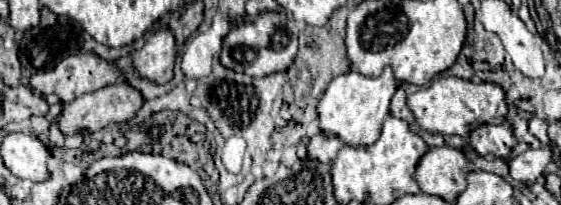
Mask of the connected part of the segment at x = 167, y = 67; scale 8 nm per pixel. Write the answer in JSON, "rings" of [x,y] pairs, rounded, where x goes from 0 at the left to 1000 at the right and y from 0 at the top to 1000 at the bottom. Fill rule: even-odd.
{"rings":[[[301,137],[280,146],[251,244],[237,263],[237,312],[255,380],[266,380],[280,410],[294,410],[308,380],[312,322],[312,176]]]}

